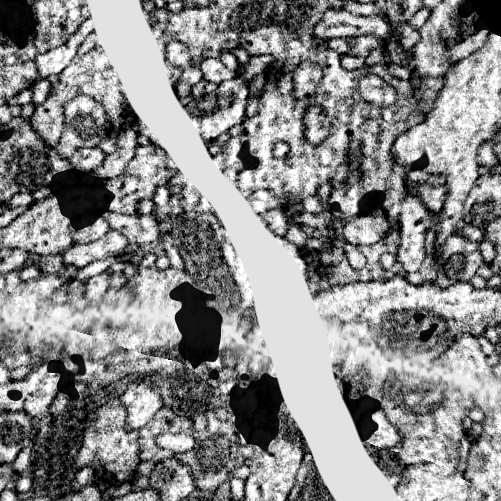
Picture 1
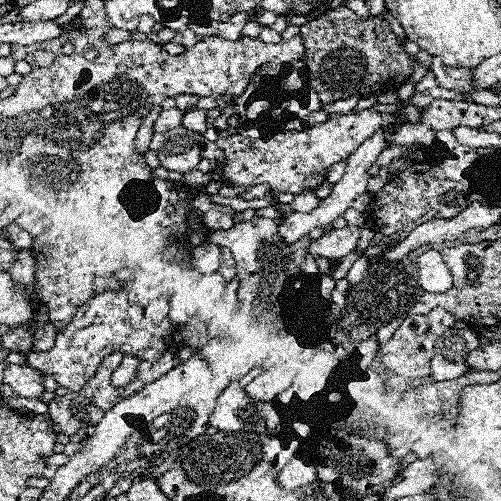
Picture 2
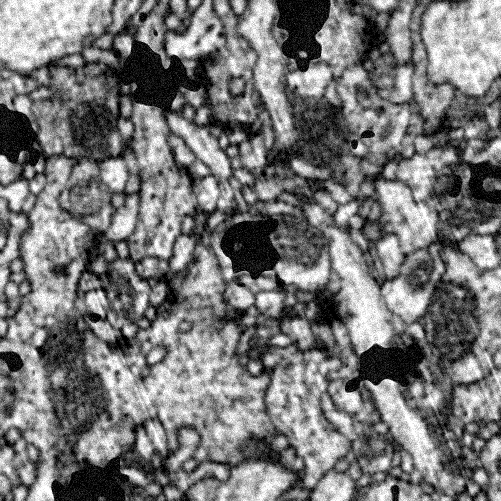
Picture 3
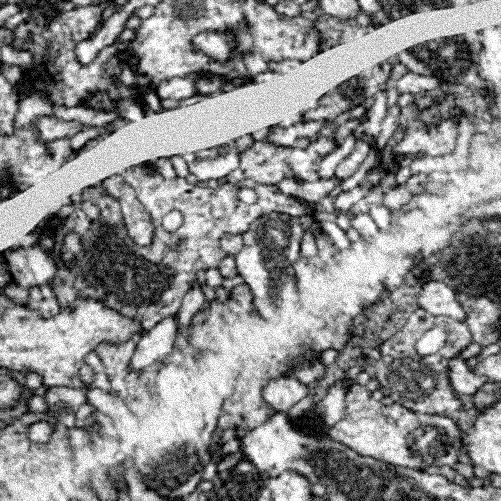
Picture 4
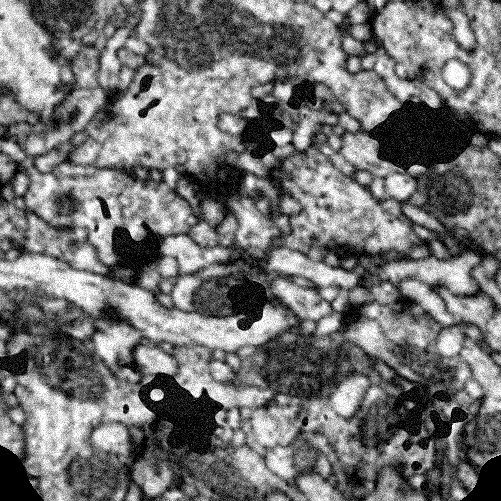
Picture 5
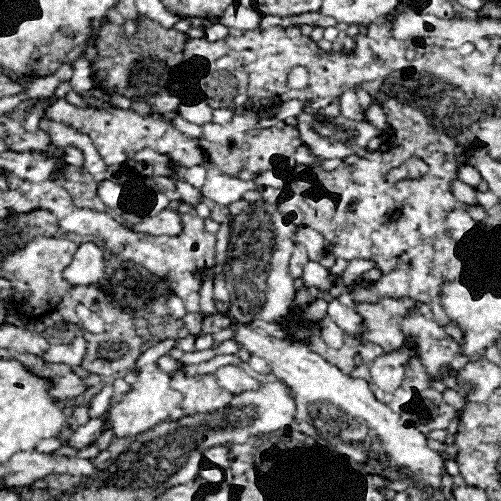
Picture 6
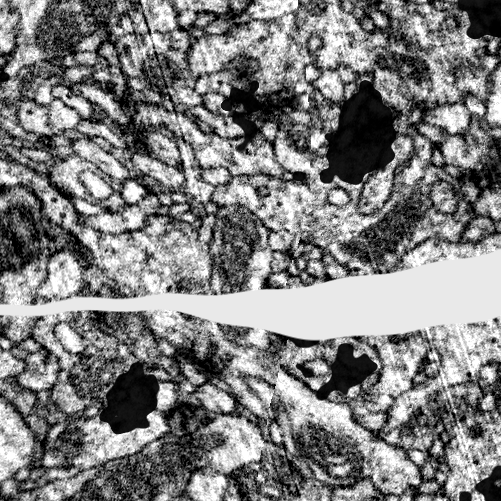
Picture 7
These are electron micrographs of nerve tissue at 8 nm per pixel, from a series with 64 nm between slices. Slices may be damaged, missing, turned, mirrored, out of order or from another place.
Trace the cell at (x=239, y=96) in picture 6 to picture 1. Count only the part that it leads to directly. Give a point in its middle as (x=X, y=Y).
(x=87, y=122)

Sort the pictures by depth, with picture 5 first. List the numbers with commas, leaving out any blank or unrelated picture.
5, 2, 3, 6, 1, 7, 4

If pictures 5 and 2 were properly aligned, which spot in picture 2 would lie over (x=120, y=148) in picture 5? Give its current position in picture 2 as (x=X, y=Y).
(x=80, y=278)

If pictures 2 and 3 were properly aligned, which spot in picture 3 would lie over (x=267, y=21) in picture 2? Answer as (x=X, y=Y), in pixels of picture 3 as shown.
(x=24, y=186)

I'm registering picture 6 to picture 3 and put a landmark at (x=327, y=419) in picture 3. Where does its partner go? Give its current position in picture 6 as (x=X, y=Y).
(x=412, y=358)

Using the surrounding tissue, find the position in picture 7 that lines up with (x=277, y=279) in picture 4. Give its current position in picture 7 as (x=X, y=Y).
(x=233, y=269)

